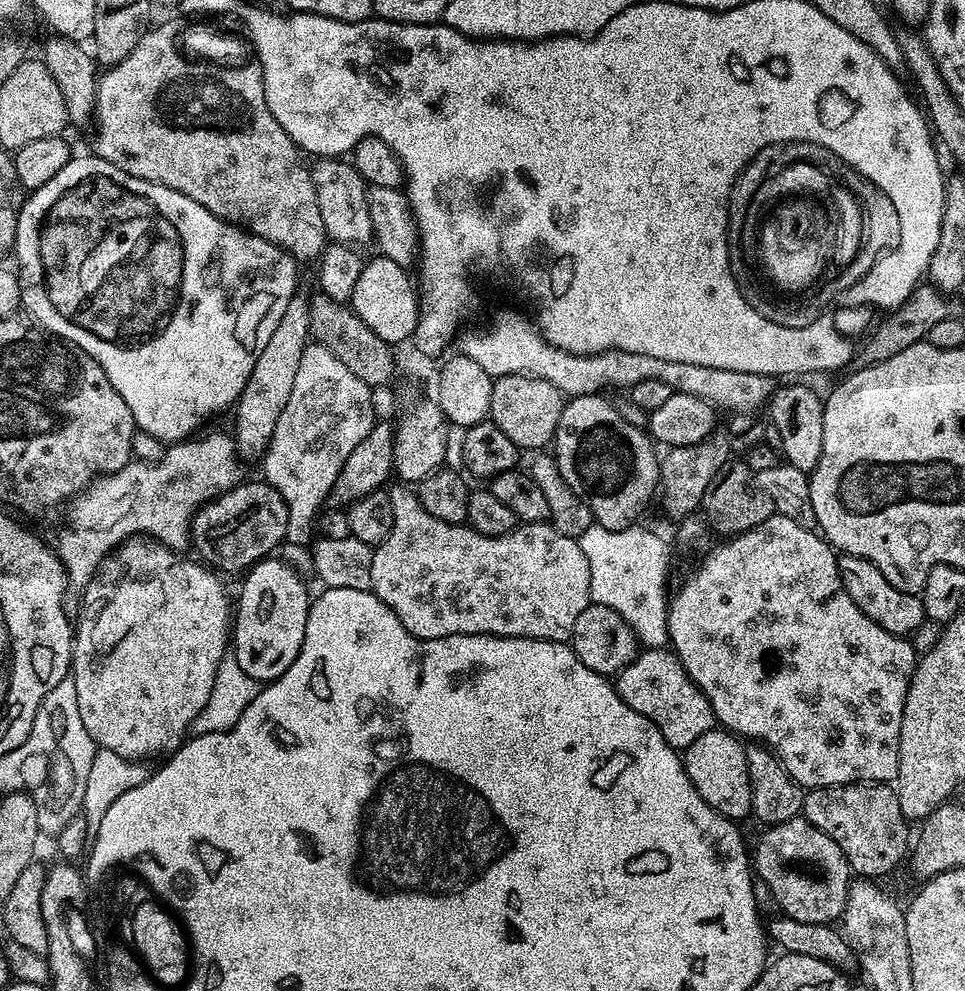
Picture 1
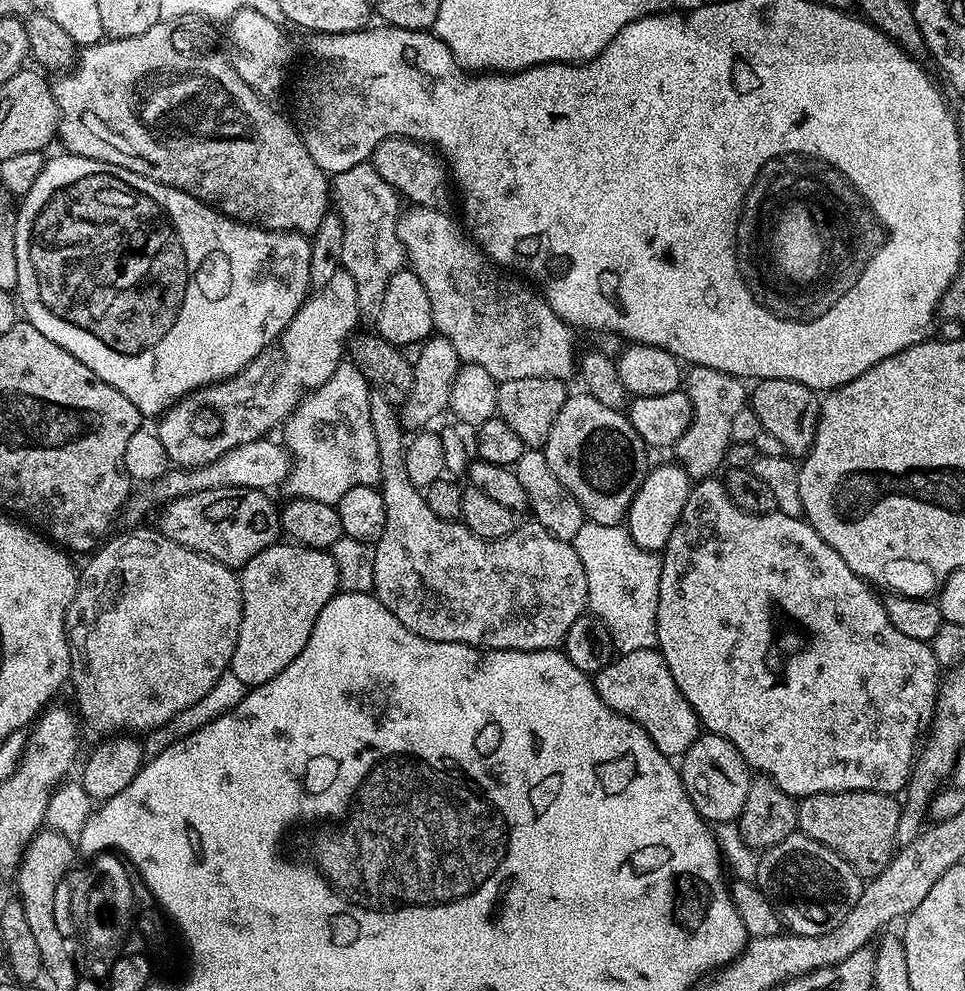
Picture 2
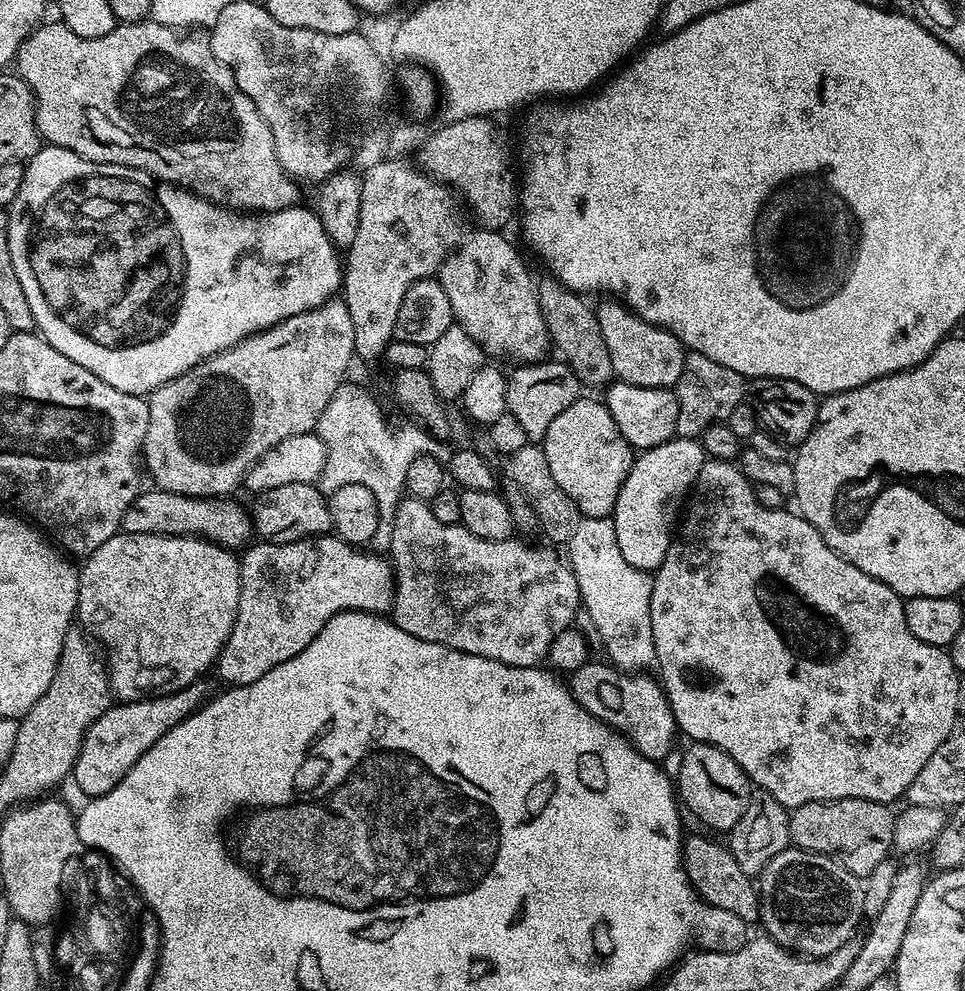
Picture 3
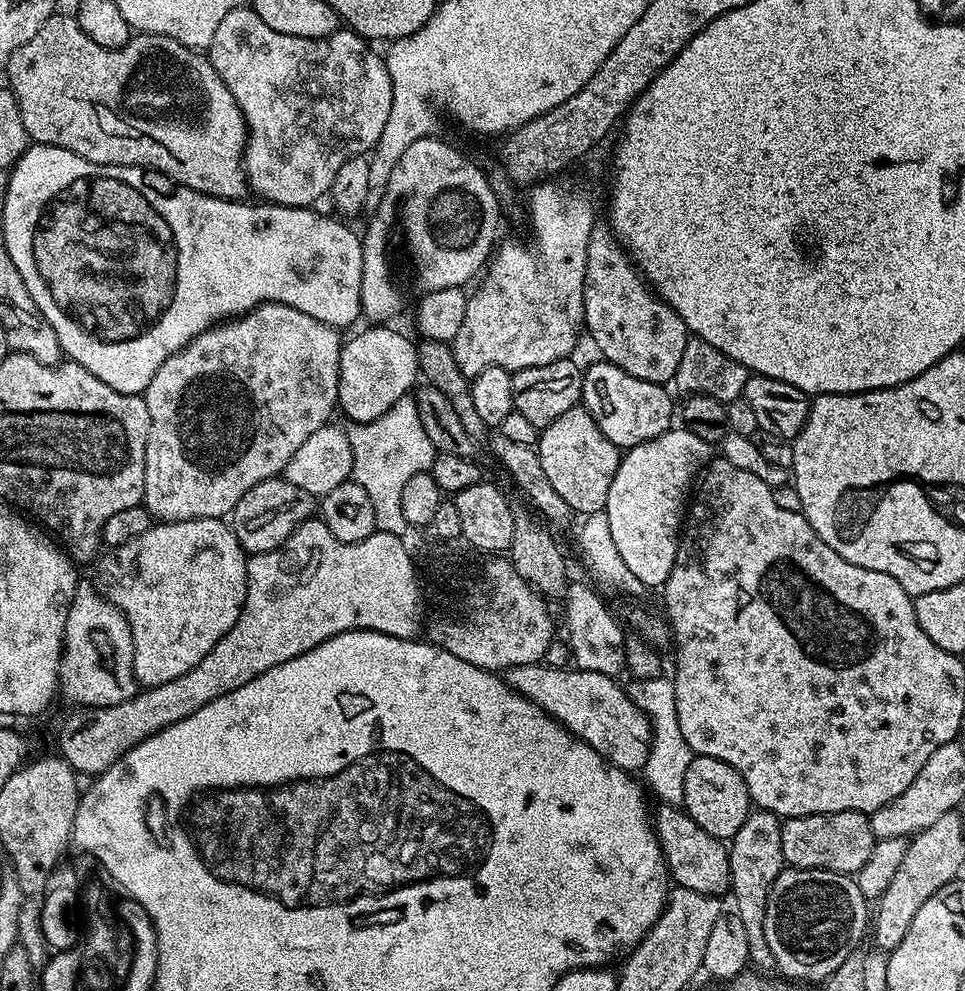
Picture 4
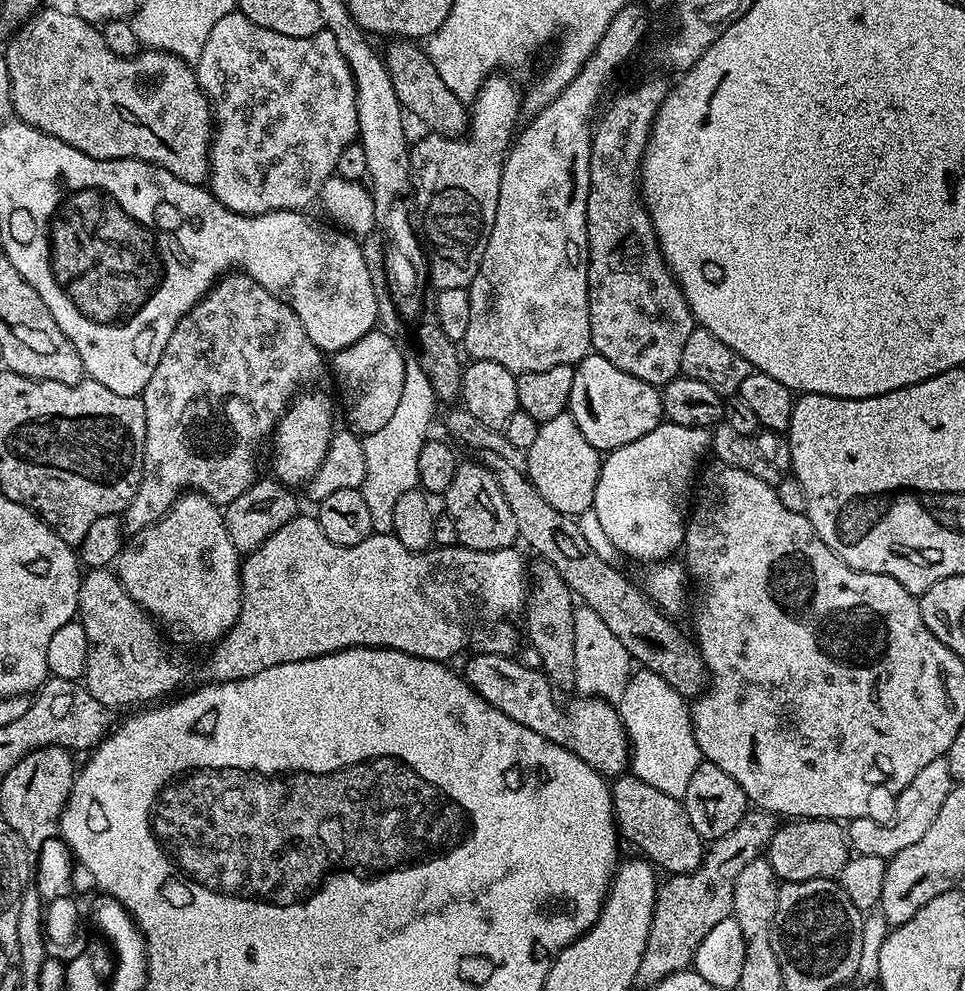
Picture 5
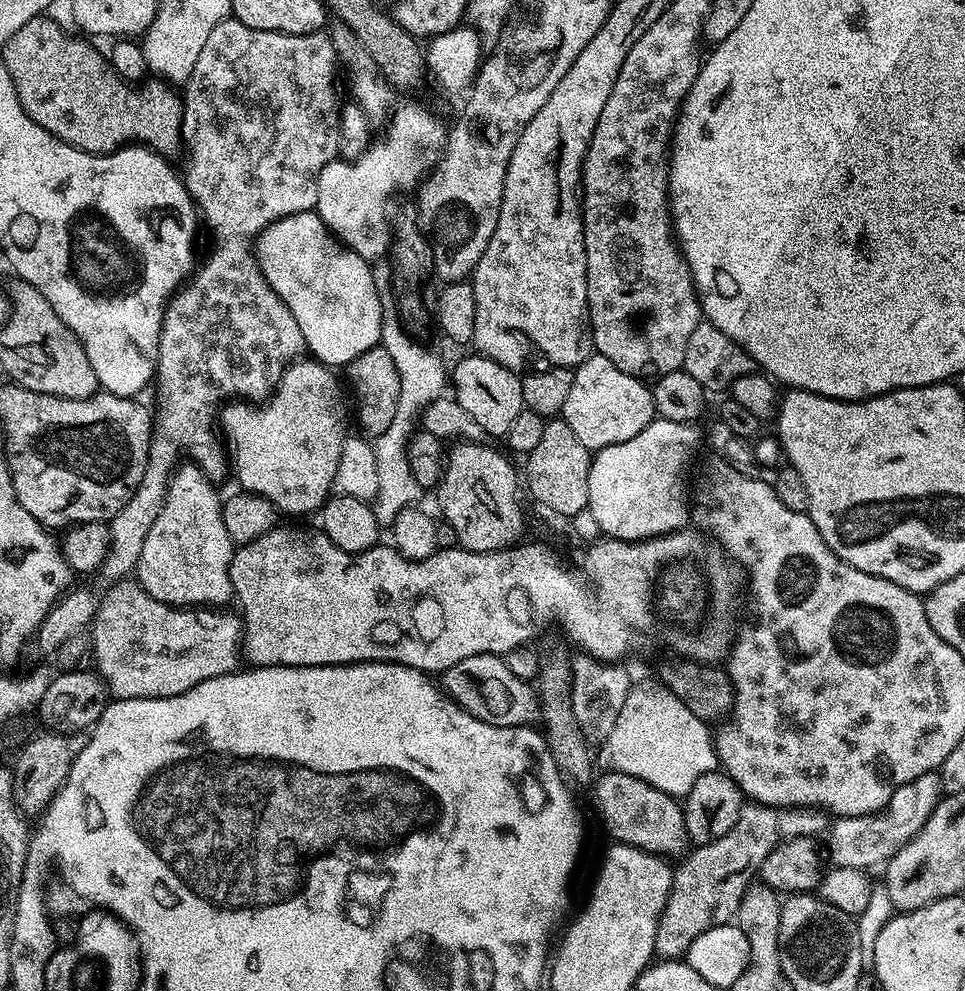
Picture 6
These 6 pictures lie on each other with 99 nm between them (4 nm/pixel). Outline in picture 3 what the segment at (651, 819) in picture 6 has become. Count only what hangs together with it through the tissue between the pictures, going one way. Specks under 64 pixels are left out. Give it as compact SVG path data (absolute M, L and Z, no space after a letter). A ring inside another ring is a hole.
M693 833L684 841L684 868L688 880L701 896L701 899L715 908L738 915L744 923L754 924L759 921L760 896L753 877L743 872L738 861L727 845L722 845L706 834Z

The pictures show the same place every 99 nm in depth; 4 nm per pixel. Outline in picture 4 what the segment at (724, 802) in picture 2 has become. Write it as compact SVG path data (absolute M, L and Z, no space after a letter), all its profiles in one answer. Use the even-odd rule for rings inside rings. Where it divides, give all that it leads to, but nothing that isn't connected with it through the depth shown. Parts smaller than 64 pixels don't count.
M693 755L686 769L685 796L682 807L690 818L708 834L712 834L720 841L728 842L738 834L739 828L749 816L748 787L742 774L738 774L734 766L718 758Z

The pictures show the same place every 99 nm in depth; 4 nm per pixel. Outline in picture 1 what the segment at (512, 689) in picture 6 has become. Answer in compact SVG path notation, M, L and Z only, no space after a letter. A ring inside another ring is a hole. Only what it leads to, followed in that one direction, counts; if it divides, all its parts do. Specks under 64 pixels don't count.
M667 647L641 651L636 660L621 669L614 680L616 692L632 710L638 710L658 730L668 745L677 750L689 748L702 734L717 727L718 721L706 694L690 678L676 653Z

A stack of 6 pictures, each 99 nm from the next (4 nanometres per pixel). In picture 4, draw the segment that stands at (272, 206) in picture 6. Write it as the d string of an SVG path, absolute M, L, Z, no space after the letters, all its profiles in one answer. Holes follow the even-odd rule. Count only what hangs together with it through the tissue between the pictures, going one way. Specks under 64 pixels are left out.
M251 6L235 8L218 22L218 31L214 33L214 42L206 49L208 61L214 66L218 78L226 82L226 90L238 102L242 110L244 120L248 123L248 144L244 147L244 174L248 178L248 187L253 193L257 192L261 201L270 204L282 204L286 208L306 208L315 205L315 200L320 200L332 191L334 174L346 162L355 156L371 153L376 143L382 138L382 130L386 130L386 122L390 118L390 106L392 105L392 83L388 73L387 63L375 52L373 45L364 37L351 30L337 30L326 38L294 38L294 34L278 34L278 30L270 30L258 14L254 14ZM257 304L242 316L223 321L207 328L198 334L185 348L178 350L150 378L148 387L142 395L146 402L146 410L150 414L150 430L146 438L146 470L144 471L144 498L142 506L148 515L156 522L171 522L174 520L201 520L210 518L219 520L227 517L234 506L258 482L266 482L279 477L284 467L294 458L294 450L314 434L314 430L323 428L333 419L332 411L336 412L338 405L339 386L339 356L342 345L341 333L329 324L318 322L318 318L310 318L310 314L302 314L302 310L294 310L285 304Z

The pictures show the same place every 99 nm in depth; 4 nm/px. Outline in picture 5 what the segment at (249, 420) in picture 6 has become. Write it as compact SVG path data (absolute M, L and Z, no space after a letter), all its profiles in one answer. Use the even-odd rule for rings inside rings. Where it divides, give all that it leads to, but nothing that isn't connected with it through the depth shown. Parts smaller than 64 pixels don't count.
M304 390L284 409L280 423L276 425L272 444L272 472L285 486L307 485L322 466L334 435L332 428L332 400L324 392ZM276 440L276 441L275 441Z

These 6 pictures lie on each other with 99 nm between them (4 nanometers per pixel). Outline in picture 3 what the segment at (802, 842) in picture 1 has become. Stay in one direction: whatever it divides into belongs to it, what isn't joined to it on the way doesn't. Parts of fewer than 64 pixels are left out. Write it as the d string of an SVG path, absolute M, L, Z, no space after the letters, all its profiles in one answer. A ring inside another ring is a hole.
M789 846L782 850L781 853L772 858L769 864L758 875L758 889L760 896L759 923L764 924L763 931L774 941L781 944L782 947L790 952L797 953L802 956L825 956L826 954L834 954L834 950L838 950L838 946L842 946L847 940L853 939L857 935L856 927L860 924L860 915L864 912L864 888L861 877L850 874L850 870L843 868L838 861L832 859L831 856L822 854L821 852L807 852L805 848L797 848Z

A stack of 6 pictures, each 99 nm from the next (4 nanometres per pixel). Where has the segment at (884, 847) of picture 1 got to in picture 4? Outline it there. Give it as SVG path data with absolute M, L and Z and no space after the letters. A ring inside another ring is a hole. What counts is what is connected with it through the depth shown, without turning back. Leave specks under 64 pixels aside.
M862 812L790 816L780 828L784 863L790 868L825 868L855 874L866 866L866 858L870 858L870 850L874 850L877 841L871 819Z

